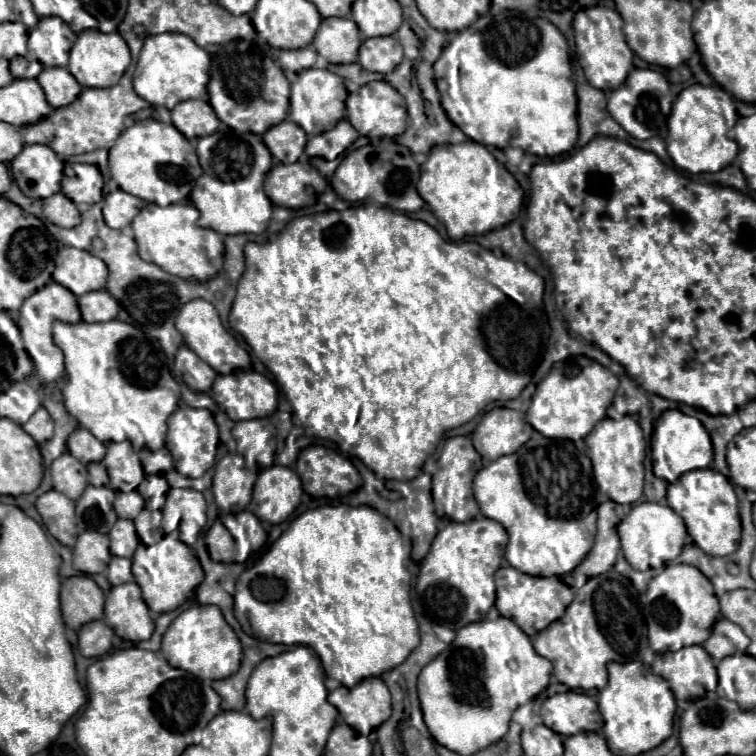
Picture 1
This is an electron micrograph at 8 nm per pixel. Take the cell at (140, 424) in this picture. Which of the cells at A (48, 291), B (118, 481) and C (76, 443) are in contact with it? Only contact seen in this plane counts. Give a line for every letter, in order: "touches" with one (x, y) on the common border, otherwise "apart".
A: touches (59, 346)
B: touches (124, 441)
C: touches (92, 434)

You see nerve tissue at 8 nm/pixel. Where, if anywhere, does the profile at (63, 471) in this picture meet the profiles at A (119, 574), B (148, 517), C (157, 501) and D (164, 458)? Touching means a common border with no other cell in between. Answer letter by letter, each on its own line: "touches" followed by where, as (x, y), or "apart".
A: apart
B: apart
C: apart
D: apart

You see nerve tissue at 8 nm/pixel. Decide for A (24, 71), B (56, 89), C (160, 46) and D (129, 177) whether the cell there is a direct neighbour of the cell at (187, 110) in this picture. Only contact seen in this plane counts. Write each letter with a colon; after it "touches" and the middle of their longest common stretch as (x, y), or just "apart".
A: apart
B: apart
C: touches (187, 99)
D: touches (177, 128)

